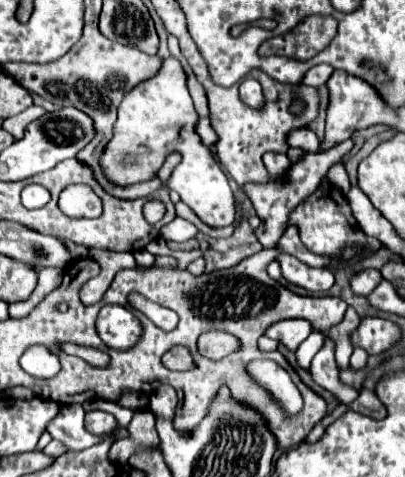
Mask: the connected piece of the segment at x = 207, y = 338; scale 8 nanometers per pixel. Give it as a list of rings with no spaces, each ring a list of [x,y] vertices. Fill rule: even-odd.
[[[206,332],[198,338],[200,354],[204,354],[212,360],[220,360],[222,356],[228,356],[236,348],[238,348],[236,338],[232,338],[226,332]]]

